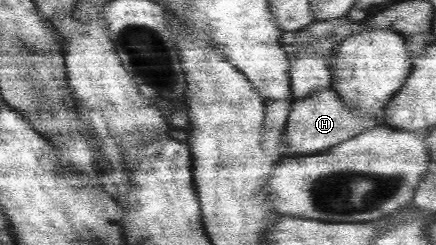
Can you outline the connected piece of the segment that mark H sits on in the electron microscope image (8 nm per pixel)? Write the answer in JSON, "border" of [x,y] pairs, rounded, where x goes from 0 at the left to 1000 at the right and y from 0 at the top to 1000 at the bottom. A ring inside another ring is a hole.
{"border":[[[761,359],[743,363],[716,396],[670,412],[654,547],[644,563],[647,600],[672,641],[732,629],[865,518],[867,506],[878,506],[878,486],[846,486],[846,473],[833,478],[823,457],[798,449]]]}

